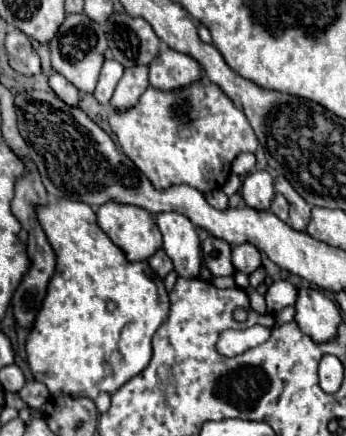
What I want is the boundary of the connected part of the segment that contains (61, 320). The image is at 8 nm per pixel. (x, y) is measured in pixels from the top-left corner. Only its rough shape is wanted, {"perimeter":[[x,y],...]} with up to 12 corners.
{"perimeter":[[91,205],[37,207],[57,267],[27,335],[51,395],[115,393],[167,319]]}

